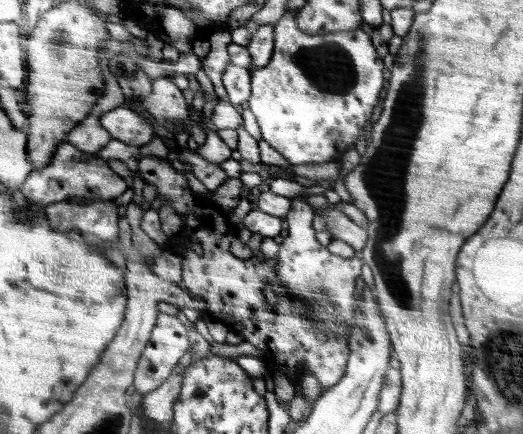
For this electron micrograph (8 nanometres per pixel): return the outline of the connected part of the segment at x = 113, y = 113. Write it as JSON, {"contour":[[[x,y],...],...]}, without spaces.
{"contour":[[[127,99],[120,106],[100,114],[100,125],[108,131],[112,139],[141,147],[157,135],[150,122],[131,108]]]}

